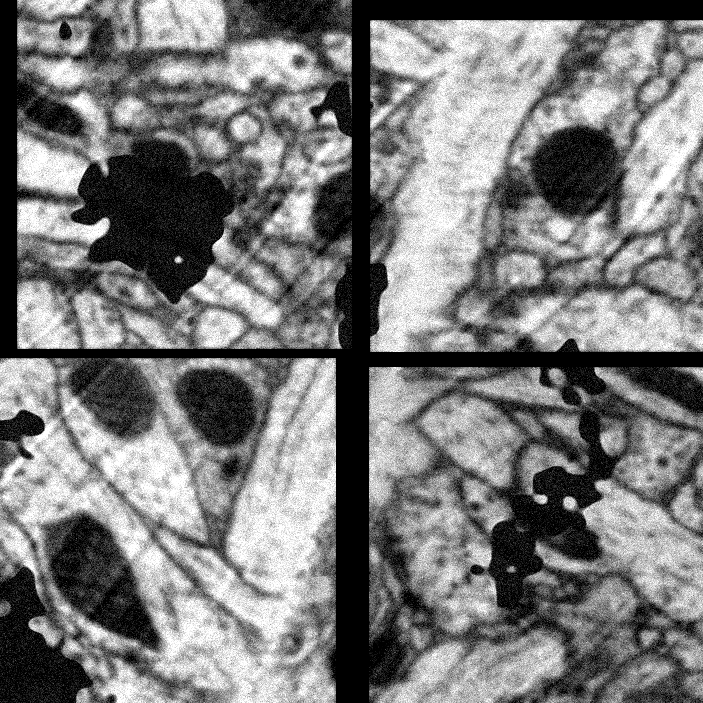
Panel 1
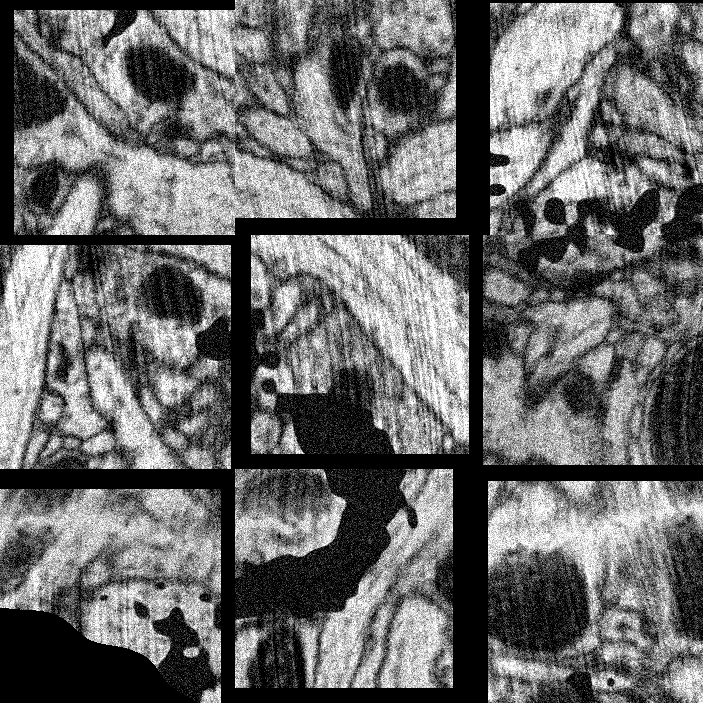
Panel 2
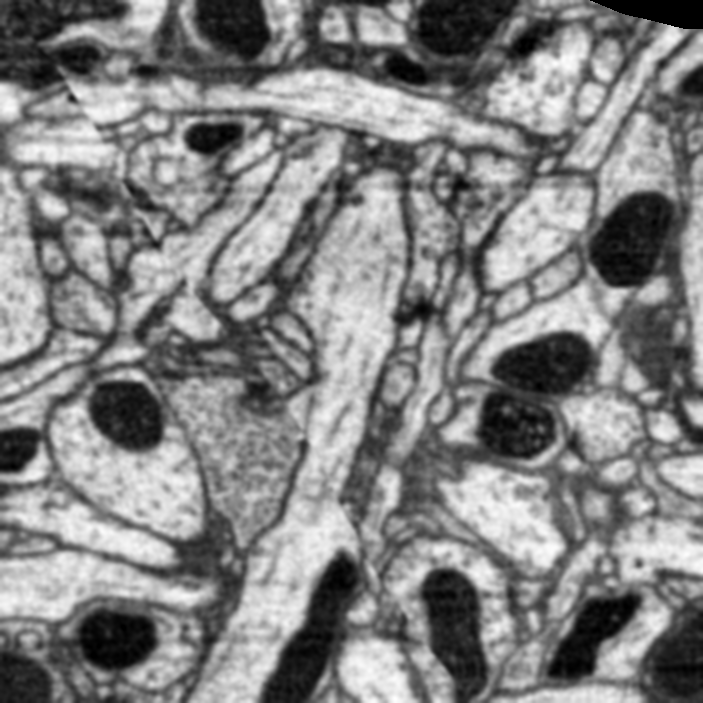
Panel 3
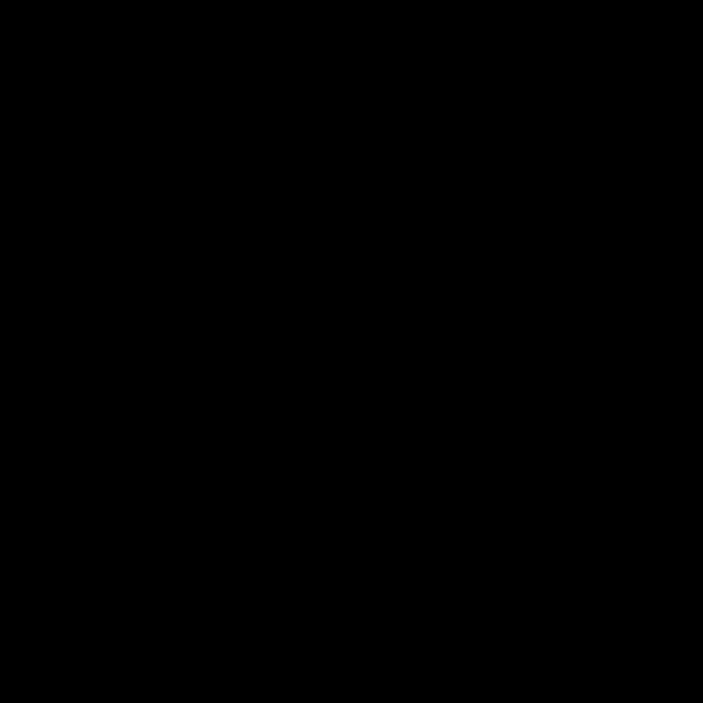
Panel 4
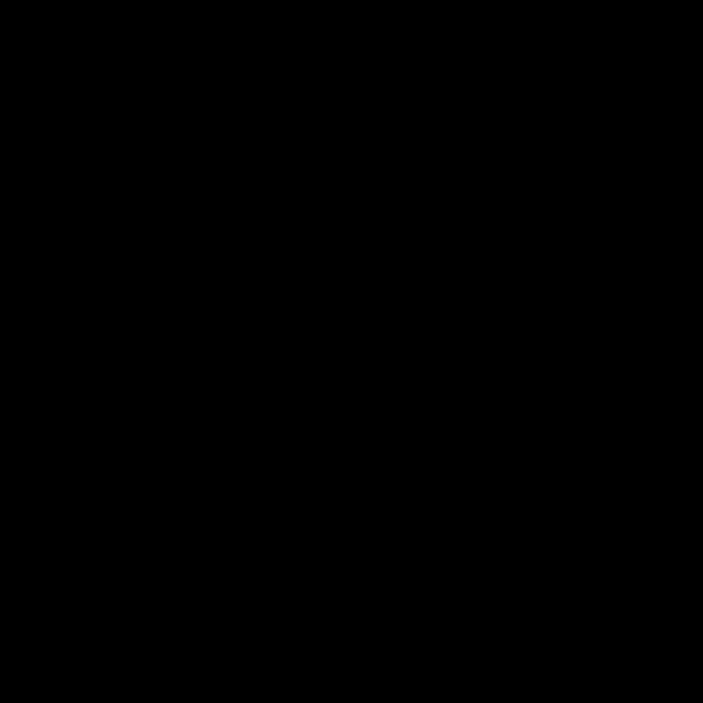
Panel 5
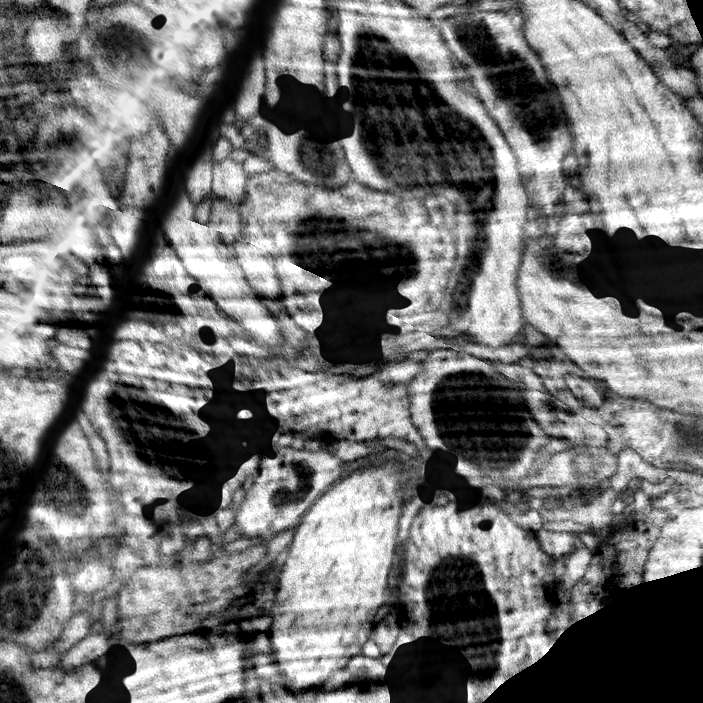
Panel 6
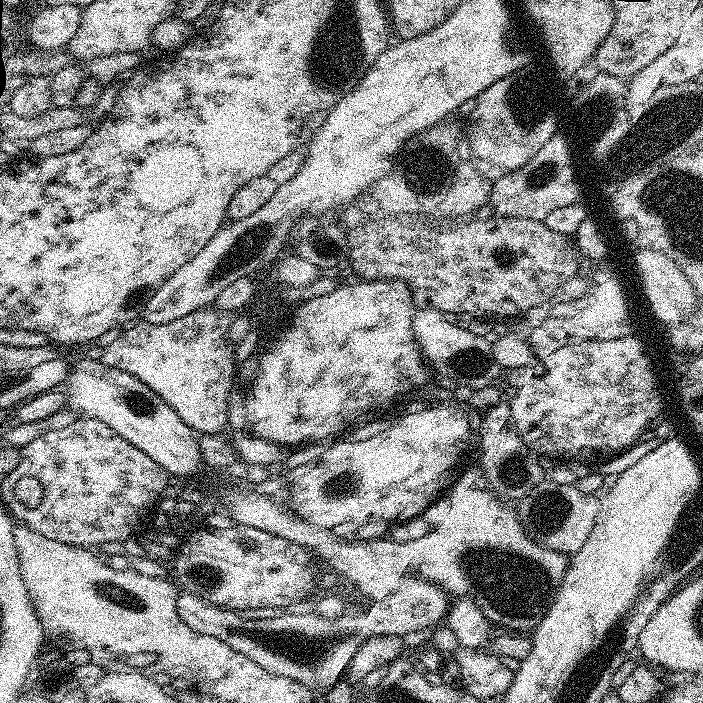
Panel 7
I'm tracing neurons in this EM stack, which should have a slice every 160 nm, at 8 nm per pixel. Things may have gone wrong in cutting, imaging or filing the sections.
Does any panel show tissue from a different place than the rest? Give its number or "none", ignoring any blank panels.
7

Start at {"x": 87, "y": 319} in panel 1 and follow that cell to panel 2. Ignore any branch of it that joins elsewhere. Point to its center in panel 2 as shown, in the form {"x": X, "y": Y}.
{"x": 138, "y": 561}

